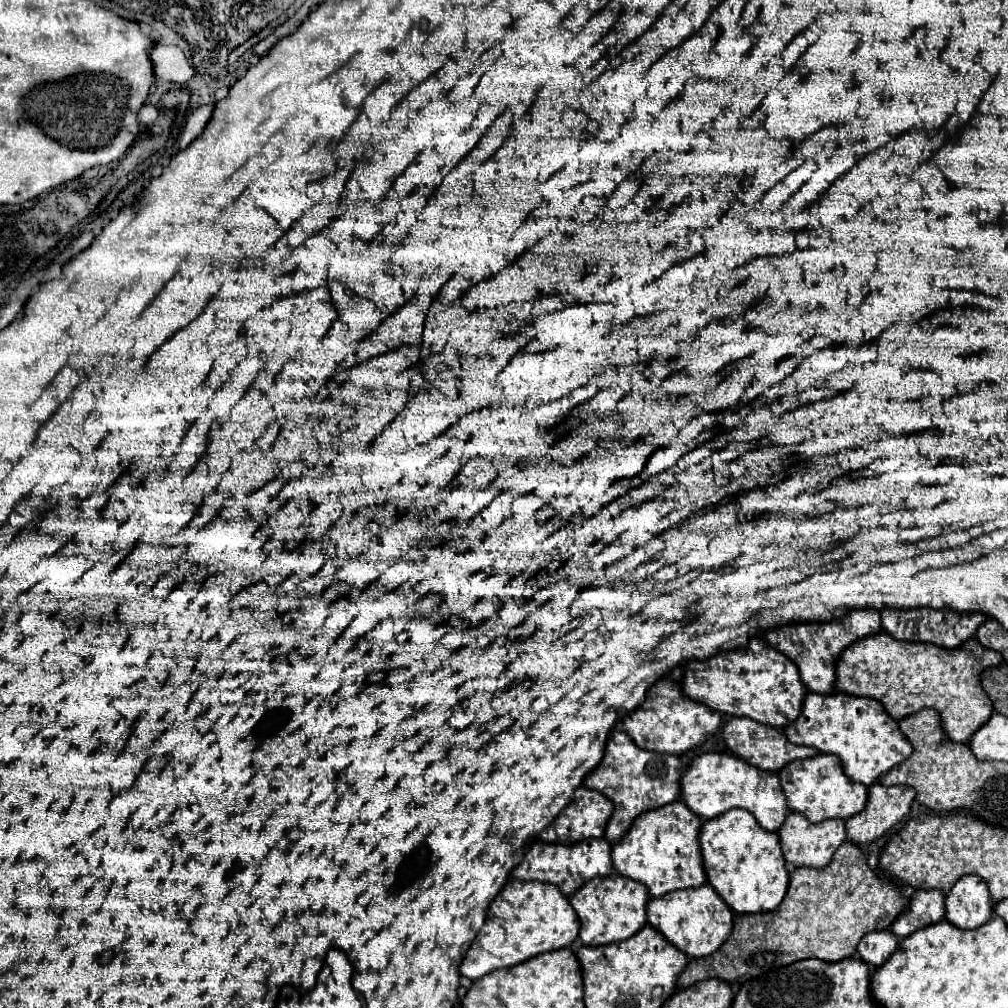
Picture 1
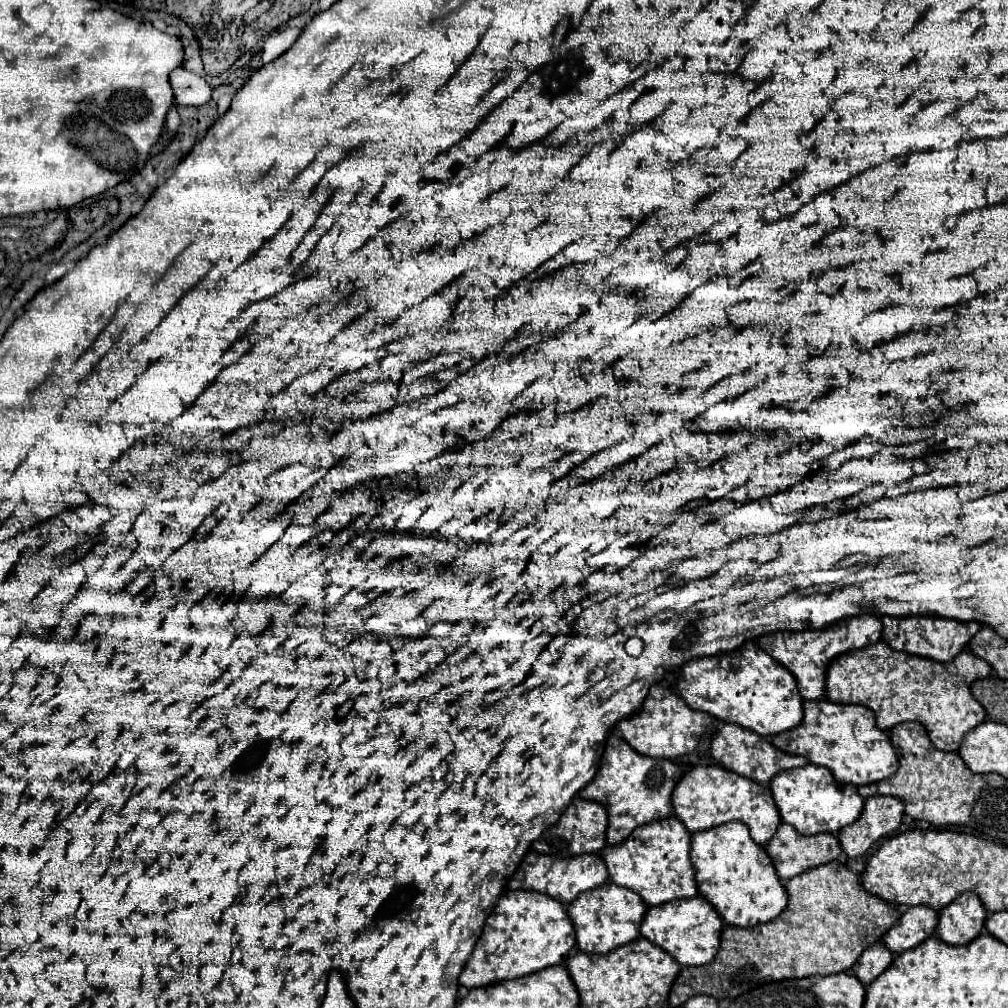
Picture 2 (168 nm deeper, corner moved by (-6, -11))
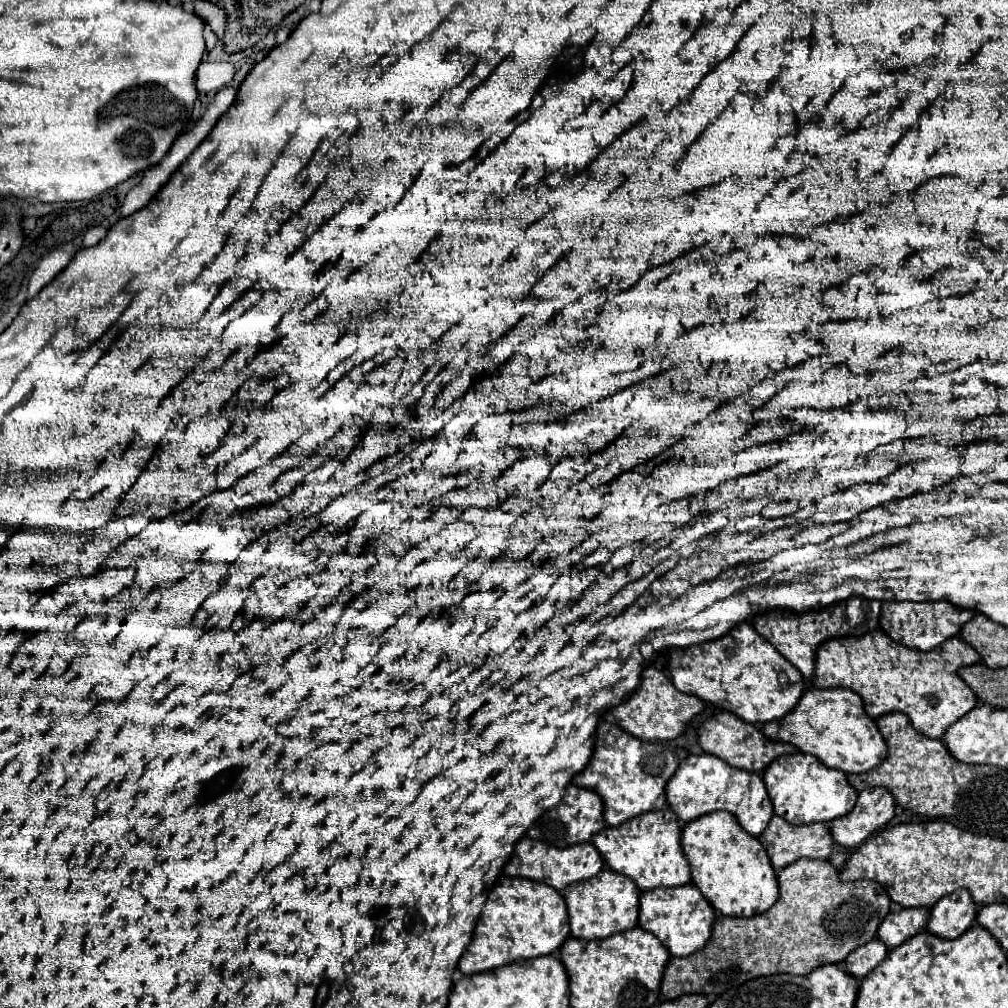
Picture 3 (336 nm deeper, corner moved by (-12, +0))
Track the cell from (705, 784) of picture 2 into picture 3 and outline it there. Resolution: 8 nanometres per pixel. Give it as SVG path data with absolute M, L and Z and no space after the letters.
M709 753L691 755L685 761L681 761L677 775L669 779L669 805L685 823L699 819L711 811L729 811L737 817L741 827L755 837L759 837L765 831L769 819L773 817L773 803L767 795L761 775L731 767L717 755Z

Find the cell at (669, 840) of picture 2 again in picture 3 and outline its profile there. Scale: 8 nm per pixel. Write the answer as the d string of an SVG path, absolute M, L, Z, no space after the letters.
M671 807L653 811L649 815L639 815L637 819L629 819L629 823L615 829L607 827L605 831L597 833L591 843L613 871L631 877L641 891L691 883L689 861L681 849L681 821Z

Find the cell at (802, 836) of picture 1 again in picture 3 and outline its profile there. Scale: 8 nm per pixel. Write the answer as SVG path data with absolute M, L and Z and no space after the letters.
M773 815L773 819L769 821L767 829L761 833L759 841L763 843L763 847L769 853L771 865L775 871L785 869L787 865L807 857L807 859L827 859L833 853L835 841L831 837L831 831L827 827L827 823L811 823L811 825L791 825L785 819L781 819L779 815Z

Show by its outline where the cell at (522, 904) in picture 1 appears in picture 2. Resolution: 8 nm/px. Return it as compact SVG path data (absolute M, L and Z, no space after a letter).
M505 888L486 920L479 944L459 974L459 984L465 988L479 988L519 978L547 966L565 964L573 946L575 932L563 904L541 892Z

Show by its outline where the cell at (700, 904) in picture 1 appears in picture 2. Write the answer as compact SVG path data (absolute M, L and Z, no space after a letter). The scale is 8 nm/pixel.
M693 896L687 900L671 900L667 904L649 908L641 922L641 936L663 948L681 966L703 966L711 962L719 950L721 928L723 920L715 908L711 908L703 896Z

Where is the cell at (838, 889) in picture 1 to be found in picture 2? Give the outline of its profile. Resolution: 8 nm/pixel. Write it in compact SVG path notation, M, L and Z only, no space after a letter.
M837 860L791 878L785 890L789 902L775 920L753 928L723 926L717 956L707 966L681 968L669 992L669 1004L681 1006L687 998L699 994L717 1000L737 998L763 982L847 972L859 954L871 942L879 942L899 920L895 906L863 890L859 876Z

